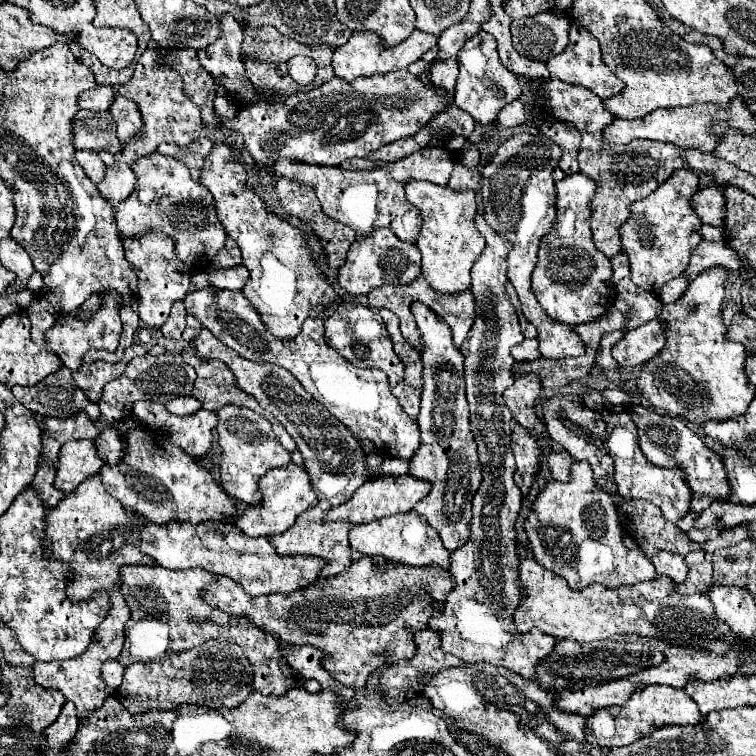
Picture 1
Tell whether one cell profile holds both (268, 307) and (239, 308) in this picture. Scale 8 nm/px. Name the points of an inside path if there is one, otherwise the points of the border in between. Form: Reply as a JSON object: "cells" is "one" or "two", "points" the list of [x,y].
{"cells":"two","points":[[242,291],[245,299],[248,299],[248,302],[259,313],[262,324],[264,328],[267,328],[268,332],[281,339],[292,339],[295,337]]}

